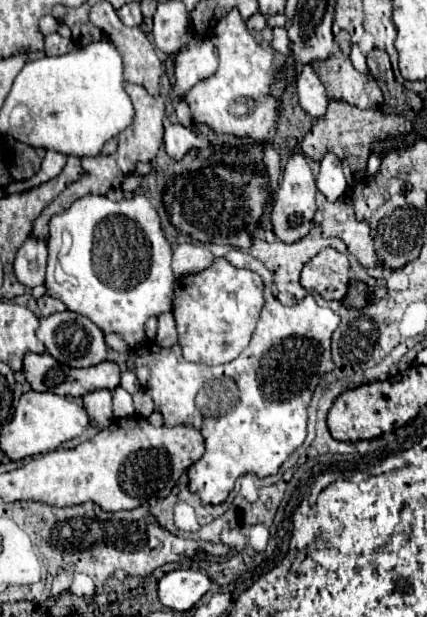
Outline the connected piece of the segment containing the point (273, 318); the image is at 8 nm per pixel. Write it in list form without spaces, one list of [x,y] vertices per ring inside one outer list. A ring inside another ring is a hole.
[[[232,249],[224,255],[232,265],[250,269],[258,273],[266,285],[264,289],[264,307],[260,313],[260,321],[254,329],[250,345],[230,363],[208,367],[190,363],[184,359],[180,345],[174,347],[160,347],[154,341],[146,341],[132,349],[128,359],[128,369],[132,369],[144,389],[154,403],[156,411],[162,411],[164,425],[192,425],[202,431],[206,441],[206,453],[192,463],[188,469],[190,479],[190,491],[200,497],[202,505],[220,505],[226,501],[228,493],[234,489],[234,483],[244,473],[254,473],[258,477],[276,475],[280,465],[304,443],[306,439],[306,409],[312,399],[312,393],[320,381],[320,377],[334,369],[332,353],[330,353],[330,339],[334,329],[340,323],[340,317],[330,307],[320,307],[312,295],[306,295],[302,301],[294,301],[290,293],[278,291],[274,282],[270,281],[270,273],[264,267],[262,261],[256,261],[250,253],[244,253],[242,249]],[[232,379],[238,389],[238,399],[234,401],[234,395],[230,395],[230,383]]]

